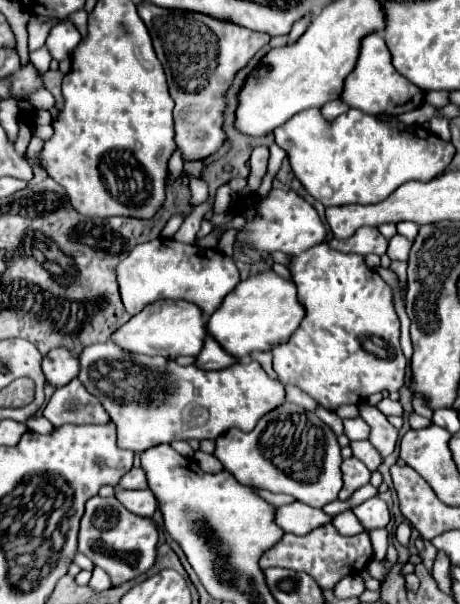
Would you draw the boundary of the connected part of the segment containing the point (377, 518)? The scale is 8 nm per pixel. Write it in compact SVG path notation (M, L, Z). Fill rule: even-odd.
M379 496L369 498L363 504L355 506L353 508L353 514L359 518L359 522L363 524L363 528L367 532L369 530L375 530L375 528L385 528L389 524L389 520L391 520L389 508L387 508L385 500L381 500Z

